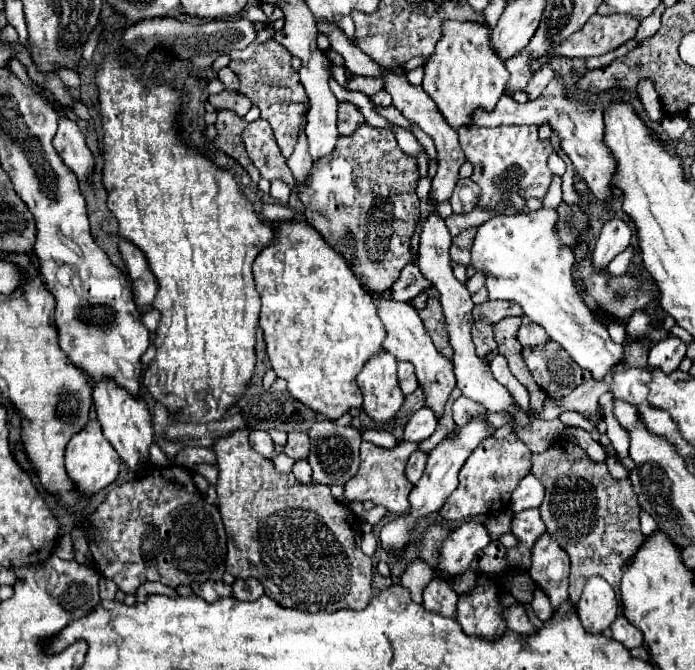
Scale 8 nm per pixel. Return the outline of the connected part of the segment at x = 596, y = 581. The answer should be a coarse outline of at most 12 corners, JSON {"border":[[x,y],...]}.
{"border":[[589,578],[577,616],[591,634],[617,618],[617,596],[603,578]]}

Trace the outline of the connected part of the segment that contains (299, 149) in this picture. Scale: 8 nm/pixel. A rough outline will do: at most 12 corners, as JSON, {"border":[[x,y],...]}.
{"border":[[305,120],[297,146],[287,160],[295,180],[307,178],[311,170]]}

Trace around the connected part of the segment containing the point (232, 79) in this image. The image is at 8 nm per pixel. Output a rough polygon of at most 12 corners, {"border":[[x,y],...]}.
{"border":[[227,66],[218,72],[226,89],[238,90],[239,80]]}

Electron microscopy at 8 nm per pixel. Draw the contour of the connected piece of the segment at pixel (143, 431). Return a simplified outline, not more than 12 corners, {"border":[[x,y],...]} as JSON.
{"border":[[105,376],[93,404],[105,438],[139,472],[153,442],[145,398]]}

